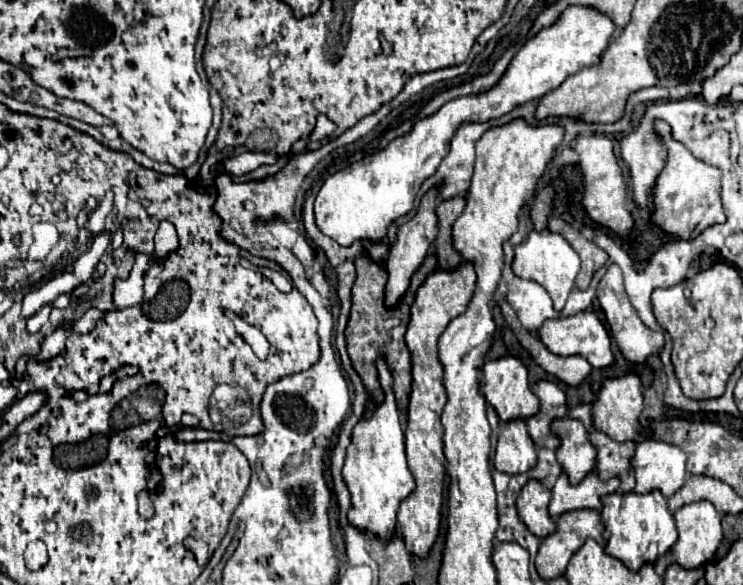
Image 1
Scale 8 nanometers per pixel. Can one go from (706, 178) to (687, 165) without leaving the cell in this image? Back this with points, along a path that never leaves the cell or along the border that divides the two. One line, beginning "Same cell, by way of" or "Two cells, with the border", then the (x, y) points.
Same cell, by way of (697, 173)

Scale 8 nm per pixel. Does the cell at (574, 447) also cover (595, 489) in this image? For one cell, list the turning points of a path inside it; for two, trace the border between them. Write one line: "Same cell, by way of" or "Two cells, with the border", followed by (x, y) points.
Two cells, with the border (562, 473), (566, 473), (568, 475), (569, 483), (572, 486), (576, 486), (576, 484), (579, 484), (590, 472), (593, 471)

